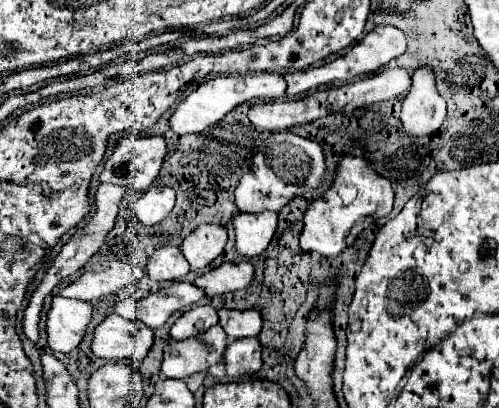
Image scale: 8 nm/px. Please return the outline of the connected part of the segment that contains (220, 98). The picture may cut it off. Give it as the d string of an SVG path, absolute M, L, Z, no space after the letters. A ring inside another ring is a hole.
M259 73L259 75L223 75L199 85L193 93L189 93L169 117L169 127L177 135L201 133L205 127L223 119L237 105L251 99L279 99L285 95L285 79L279 73Z

